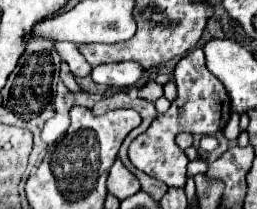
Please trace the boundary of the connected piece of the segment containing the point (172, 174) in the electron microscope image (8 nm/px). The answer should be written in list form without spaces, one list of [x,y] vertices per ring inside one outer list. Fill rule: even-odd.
[[[200,48],[190,50],[176,64],[174,80],[178,86],[178,98],[172,102],[172,106],[166,114],[158,114],[158,118],[150,124],[150,128],[130,144],[128,158],[138,170],[168,184],[170,188],[184,188],[188,158],[186,158],[184,150],[180,150],[176,146],[174,138],[180,132],[202,134],[202,136],[212,136],[212,134],[220,132],[226,126],[226,122],[230,120],[230,98],[228,98],[224,86],[218,82],[218,78],[206,68],[204,52]]]

